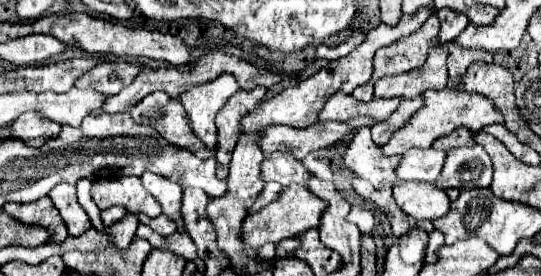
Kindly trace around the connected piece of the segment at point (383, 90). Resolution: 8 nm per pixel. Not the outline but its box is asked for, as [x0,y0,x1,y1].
[374,47,448,97]

